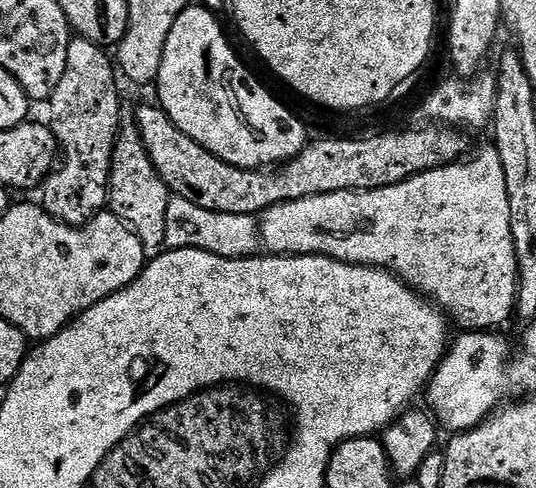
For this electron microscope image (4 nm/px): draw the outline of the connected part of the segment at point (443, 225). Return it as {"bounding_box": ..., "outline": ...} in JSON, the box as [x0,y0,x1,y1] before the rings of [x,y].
{"bounding_box":[258,147,520,331],"outline":[[[488,147],[488,149],[480,149],[476,153],[476,157],[469,156],[467,159],[461,159],[450,165],[440,165],[437,169],[431,169],[425,173],[419,173],[413,177],[407,177],[402,183],[394,183],[386,187],[378,187],[377,189],[347,189],[346,191],[334,191],[333,193],[323,193],[322,195],[314,195],[306,199],[298,199],[297,201],[288,201],[284,205],[275,205],[269,209],[264,210],[259,214],[258,220],[260,222],[260,239],[263,248],[272,255],[295,255],[297,257],[333,257],[335,261],[344,261],[348,265],[374,265],[378,269],[386,269],[388,272],[399,277],[401,281],[405,281],[411,289],[415,289],[421,297],[432,302],[433,305],[439,307],[453,322],[464,325],[460,327],[467,327],[472,331],[492,331],[497,327],[496,325],[504,325],[511,317],[514,317],[514,310],[516,308],[516,291],[518,288],[518,278],[520,276],[520,268],[516,262],[516,248],[514,247],[514,235],[510,227],[510,195],[506,195],[506,171],[502,171],[502,159],[498,155],[495,147]]]}

